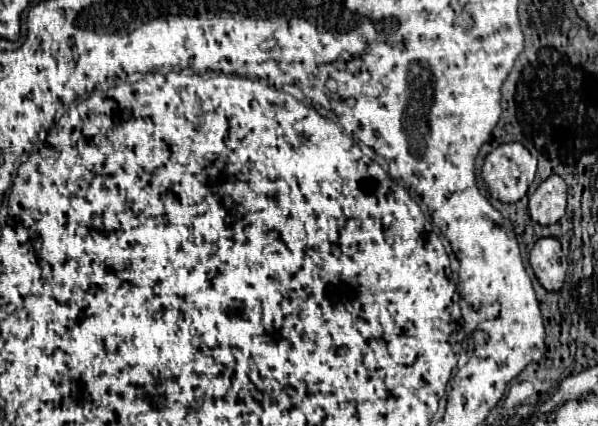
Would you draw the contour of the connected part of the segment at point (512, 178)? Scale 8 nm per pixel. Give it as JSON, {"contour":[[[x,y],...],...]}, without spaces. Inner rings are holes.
{"contour":[[[505,143],[485,157],[483,179],[491,197],[503,203],[515,203],[527,195],[535,167],[537,159],[521,143]]]}

